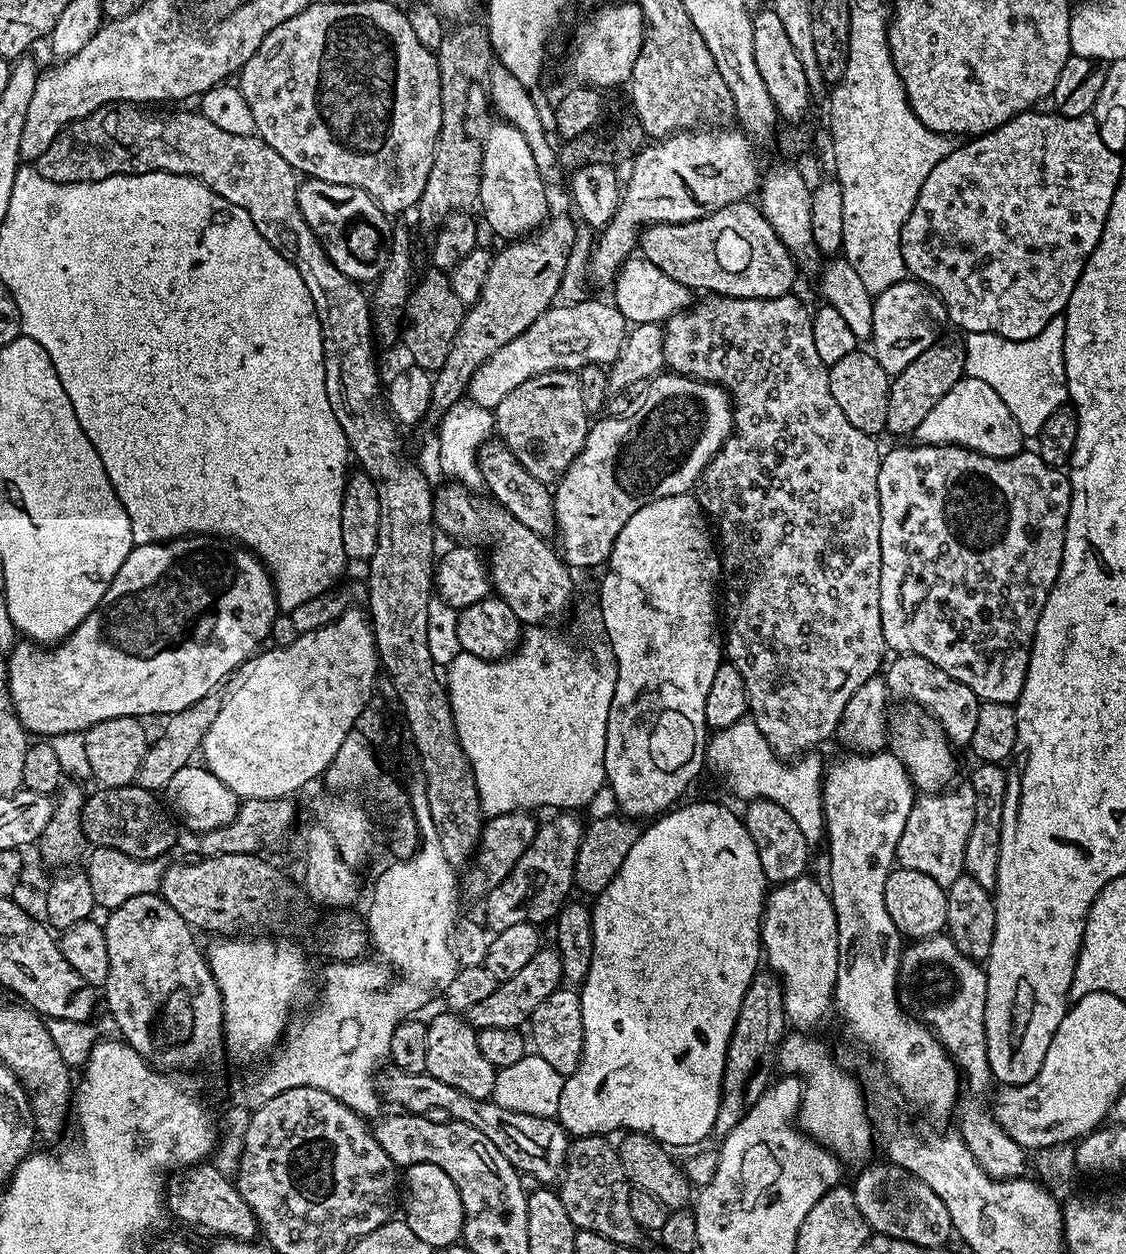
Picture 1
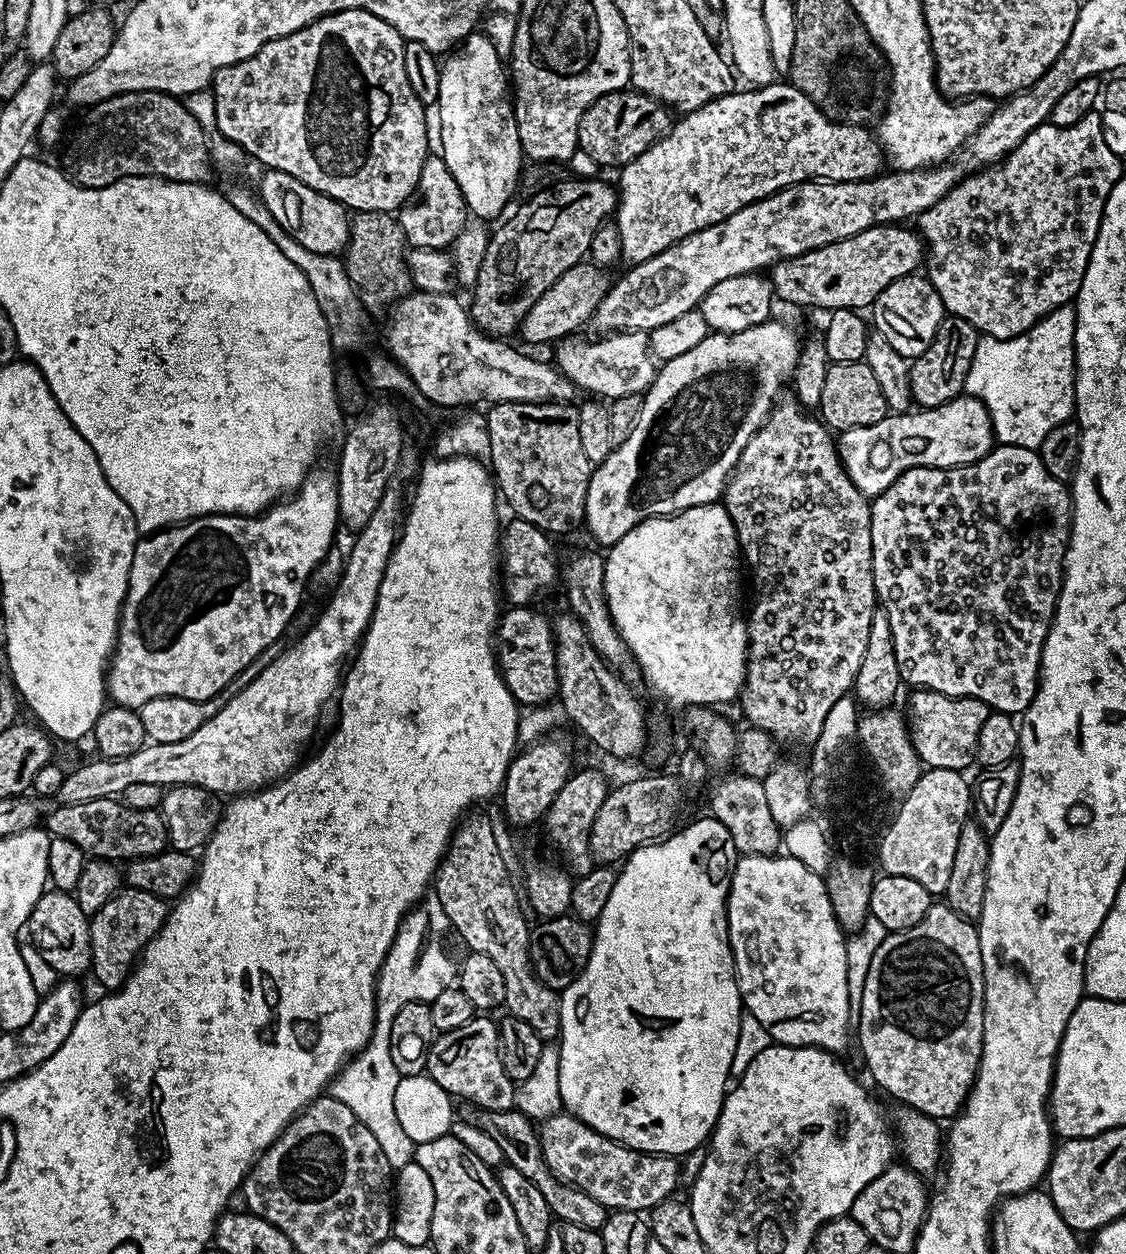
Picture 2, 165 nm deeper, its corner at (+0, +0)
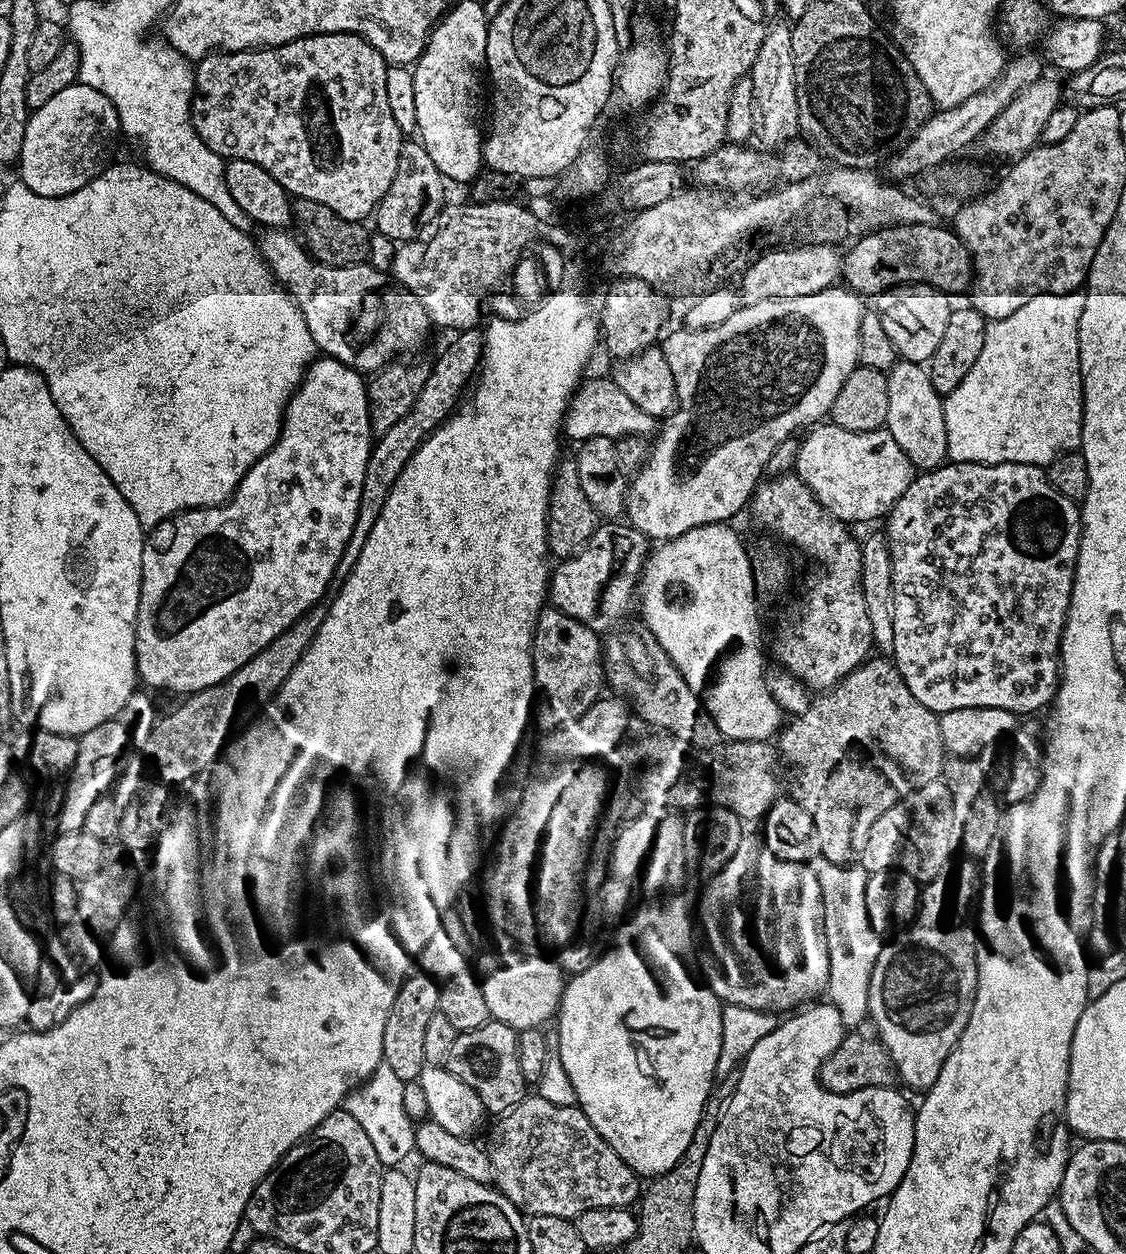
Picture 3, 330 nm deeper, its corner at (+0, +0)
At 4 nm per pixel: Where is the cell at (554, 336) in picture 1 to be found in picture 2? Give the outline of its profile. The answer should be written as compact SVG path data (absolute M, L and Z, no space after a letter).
M613 332L601 335L600 340L576 340L580 338L565 338L555 345L556 359L554 364L570 383L574 384L582 393L593 392L593 397L603 398L611 402L621 400L624 396L640 396L648 391L650 385L656 380L658 371L657 361L653 353L648 350L647 332Z

